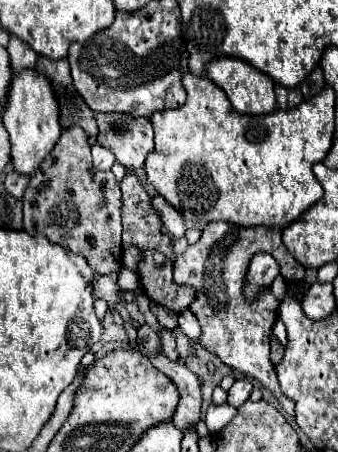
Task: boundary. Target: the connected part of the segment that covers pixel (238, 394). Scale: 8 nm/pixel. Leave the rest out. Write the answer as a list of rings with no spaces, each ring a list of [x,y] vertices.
[[[249,378],[235,380],[235,384],[229,388],[229,398],[227,398],[227,402],[237,408],[237,406],[241,406],[241,404],[249,398],[251,390],[253,390],[253,384],[251,384]]]

